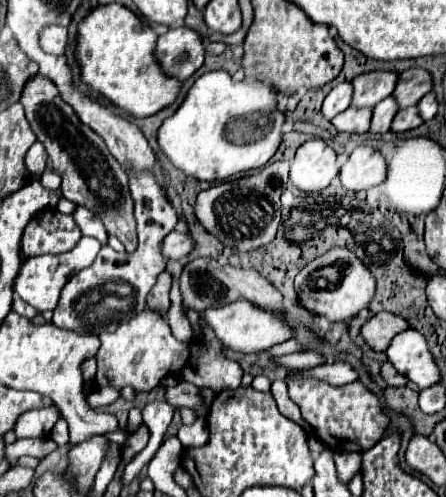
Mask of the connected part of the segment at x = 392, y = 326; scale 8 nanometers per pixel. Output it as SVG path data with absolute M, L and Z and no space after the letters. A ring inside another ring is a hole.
M380 312L374 318L370 318L362 326L362 336L374 348L376 352L384 352L388 348L388 342L392 342L392 336L408 330L410 324L402 316L390 314L390 312Z

